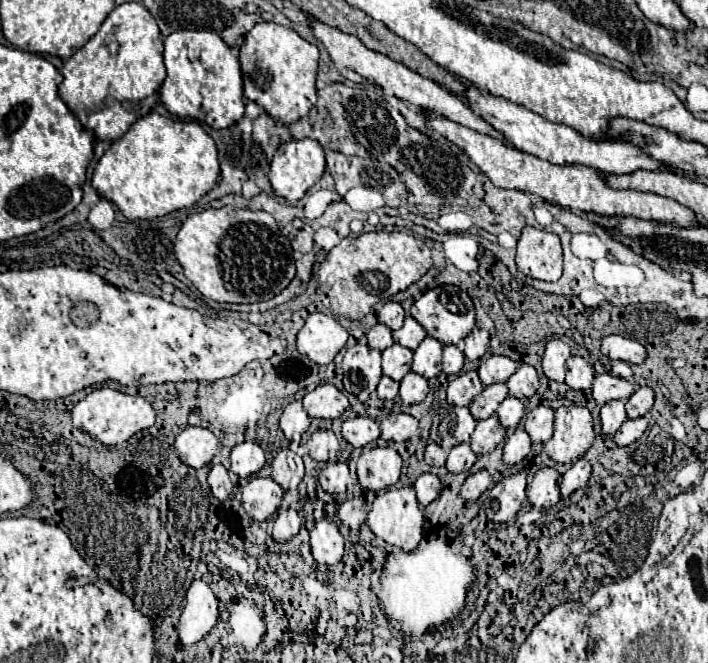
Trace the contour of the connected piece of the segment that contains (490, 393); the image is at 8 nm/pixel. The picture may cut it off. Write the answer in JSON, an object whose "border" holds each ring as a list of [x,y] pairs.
{"border":[[[491,384],[485,386],[477,398],[473,398],[469,410],[475,416],[475,420],[483,420],[495,414],[497,406],[507,398],[507,386],[505,384]]]}

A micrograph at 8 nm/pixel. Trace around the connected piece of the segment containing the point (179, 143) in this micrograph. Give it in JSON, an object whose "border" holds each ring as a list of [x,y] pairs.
{"border":[[[151,112],[139,118],[129,132],[115,140],[93,172],[93,186],[113,202],[125,218],[161,218],[199,202],[221,174],[215,140],[199,122],[165,118]]]}

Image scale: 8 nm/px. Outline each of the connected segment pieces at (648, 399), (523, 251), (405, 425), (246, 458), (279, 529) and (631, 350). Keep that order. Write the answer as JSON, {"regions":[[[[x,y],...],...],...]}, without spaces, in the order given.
{"regions":[[[[649,386],[637,388],[635,394],[625,402],[627,416],[629,416],[629,418],[645,416],[645,414],[651,410],[653,402],[655,402],[655,392],[653,392],[653,388],[649,388]]],[[[525,226],[517,242],[517,266],[523,274],[555,282],[563,272],[561,240],[555,232]]],[[[389,414],[381,422],[381,438],[383,440],[411,440],[413,436],[419,434],[419,420],[413,418],[411,414]]],[[[245,440],[231,450],[231,472],[241,478],[253,476],[265,464],[265,452],[257,442]]],[[[291,508],[279,510],[275,526],[273,526],[273,538],[277,542],[287,542],[299,532],[301,526],[303,526],[303,518],[299,516],[297,510],[291,510]]],[[[615,334],[603,338],[601,354],[605,354],[611,360],[623,360],[629,364],[641,364],[647,356],[645,348],[639,342],[623,338],[623,336],[615,336]]]]}

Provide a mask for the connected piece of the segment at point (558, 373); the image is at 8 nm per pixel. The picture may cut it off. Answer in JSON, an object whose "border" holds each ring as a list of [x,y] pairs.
{"border":[[[553,338],[547,342],[545,346],[545,354],[543,354],[543,372],[549,380],[555,380],[555,382],[563,382],[565,380],[565,372],[567,372],[567,358],[571,356],[571,348],[559,340],[559,338]]]}

